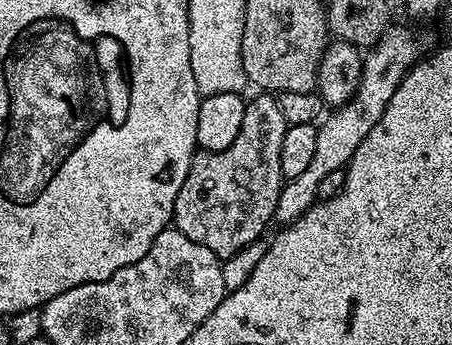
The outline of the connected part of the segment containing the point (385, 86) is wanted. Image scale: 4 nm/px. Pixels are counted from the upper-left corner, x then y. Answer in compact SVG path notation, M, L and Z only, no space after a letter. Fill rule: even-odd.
M389 26L387 33L363 56L364 68L360 88L351 101L335 108L331 112L332 116L329 114L317 126L318 145L314 148L314 158L310 160L310 166L299 177L287 180L286 185L280 188L274 216L277 224L280 222L280 225L287 225L305 215L313 203L317 202L318 187L322 185L322 180L328 174L334 173L334 169L347 168L349 161L354 157L354 149L362 145L370 129L374 129L374 125L382 117L390 97L394 97L394 89L398 89L408 70L421 58L419 37L408 27L396 26Z

